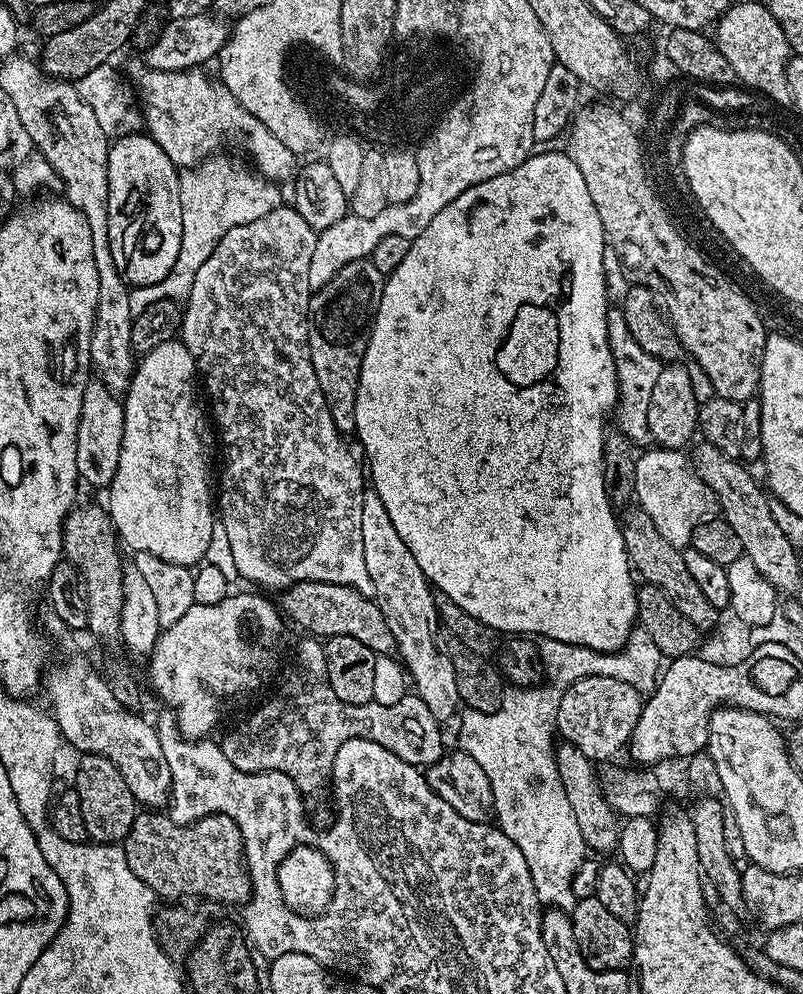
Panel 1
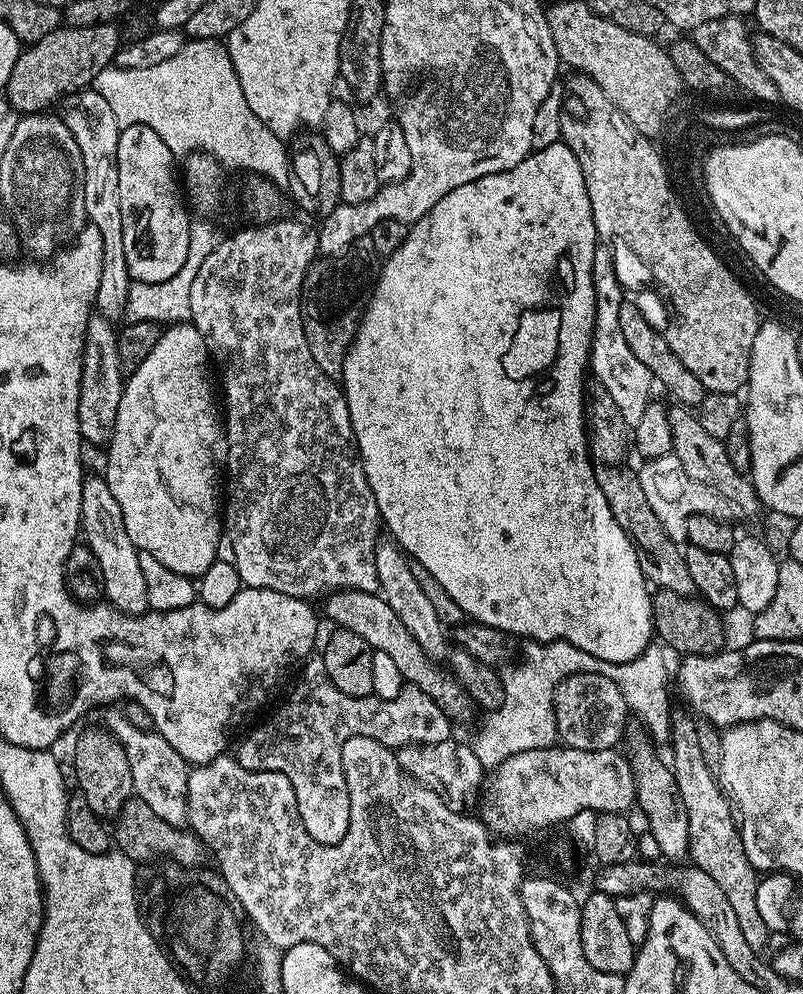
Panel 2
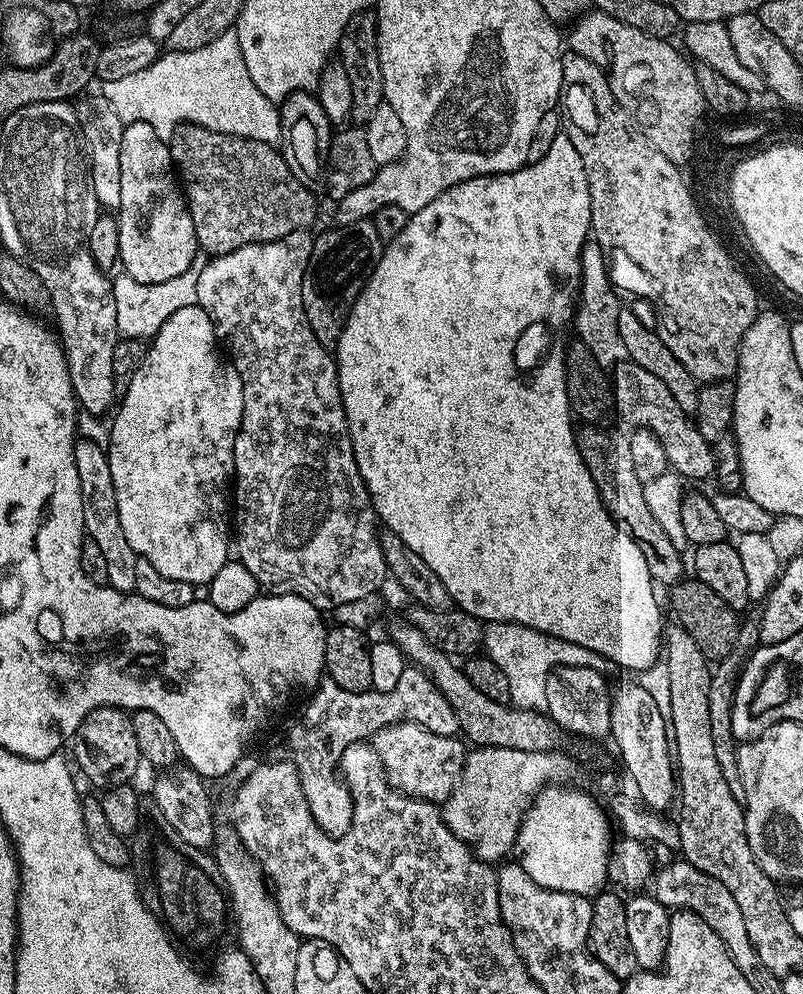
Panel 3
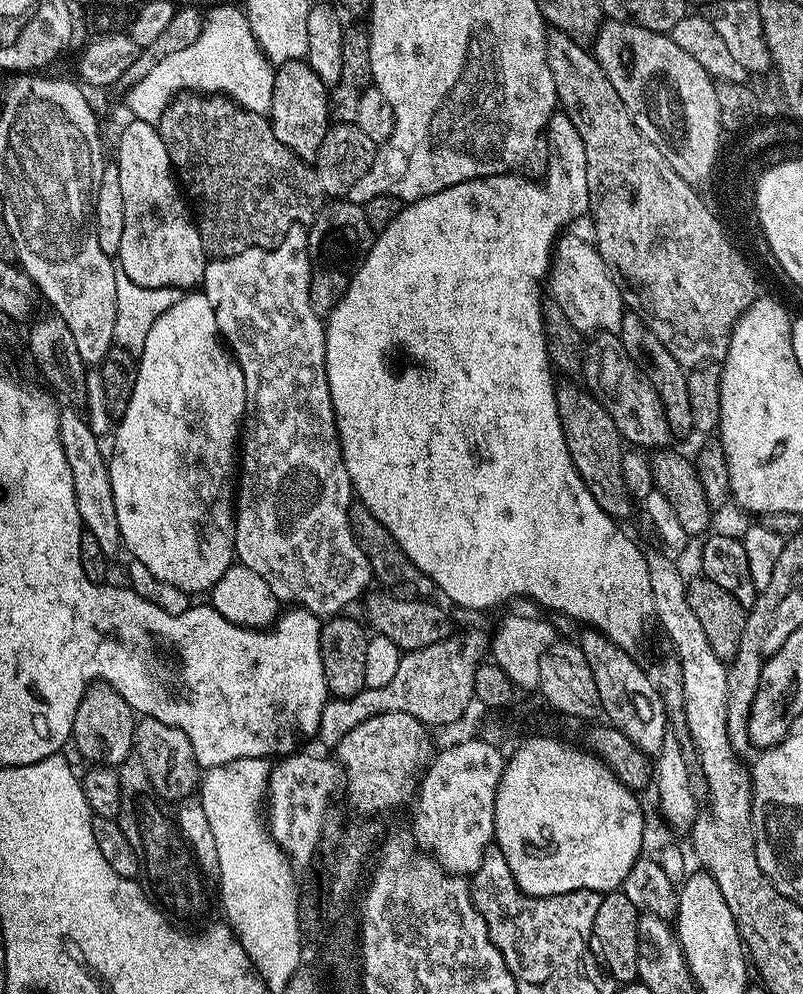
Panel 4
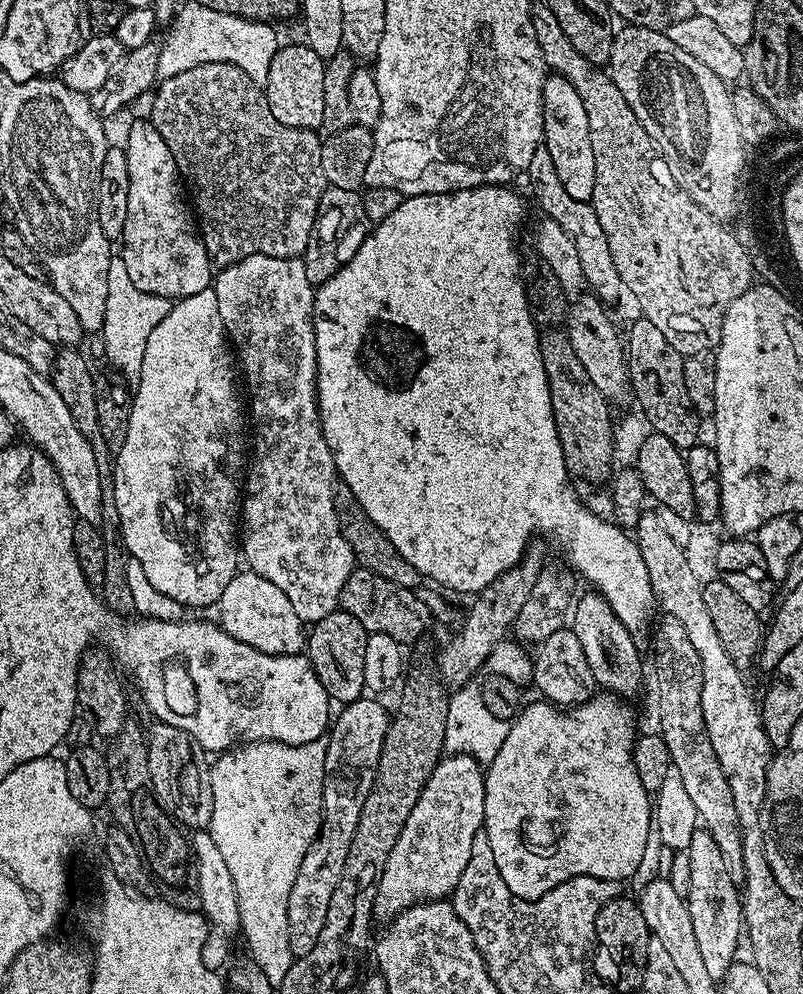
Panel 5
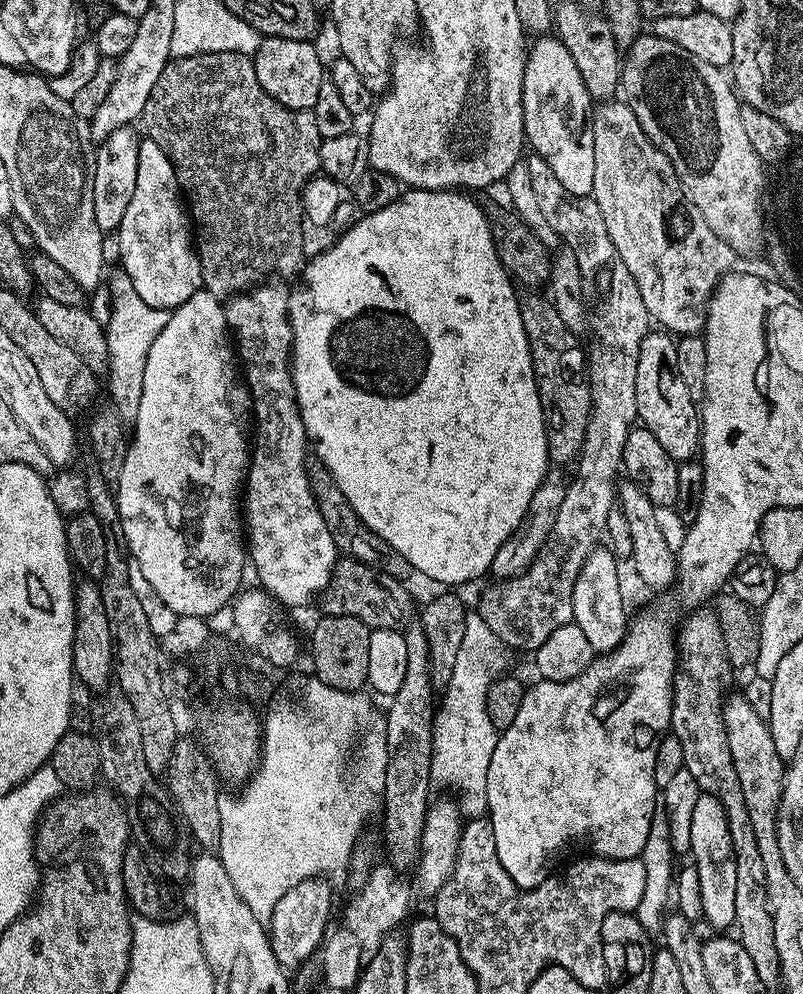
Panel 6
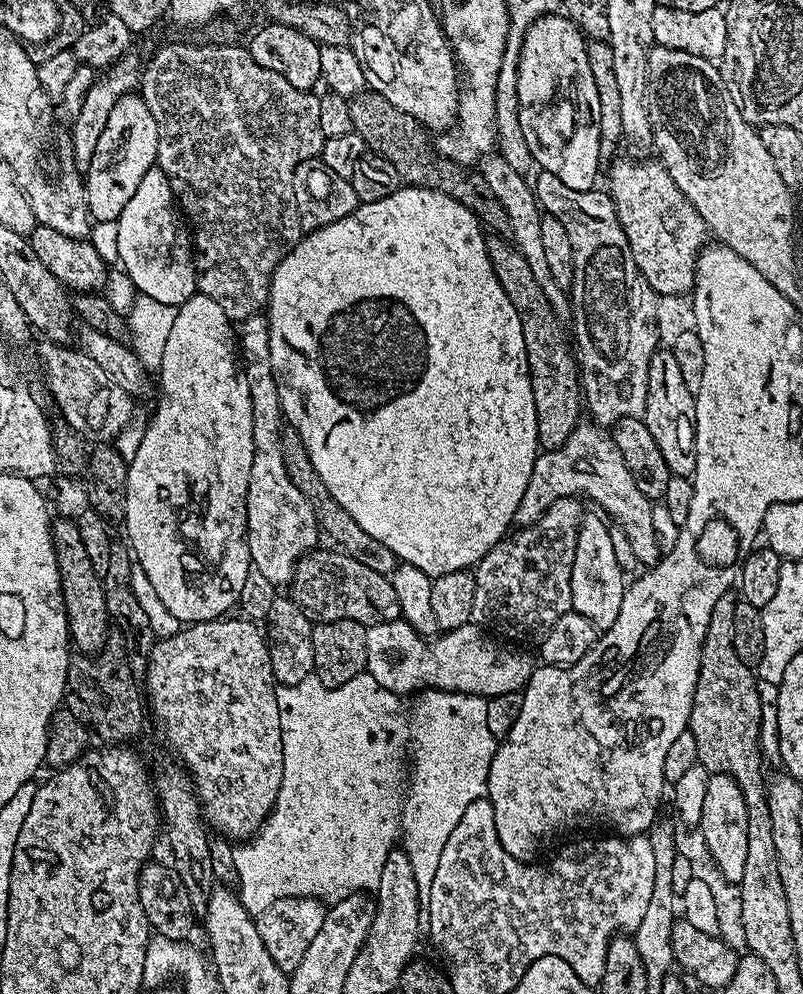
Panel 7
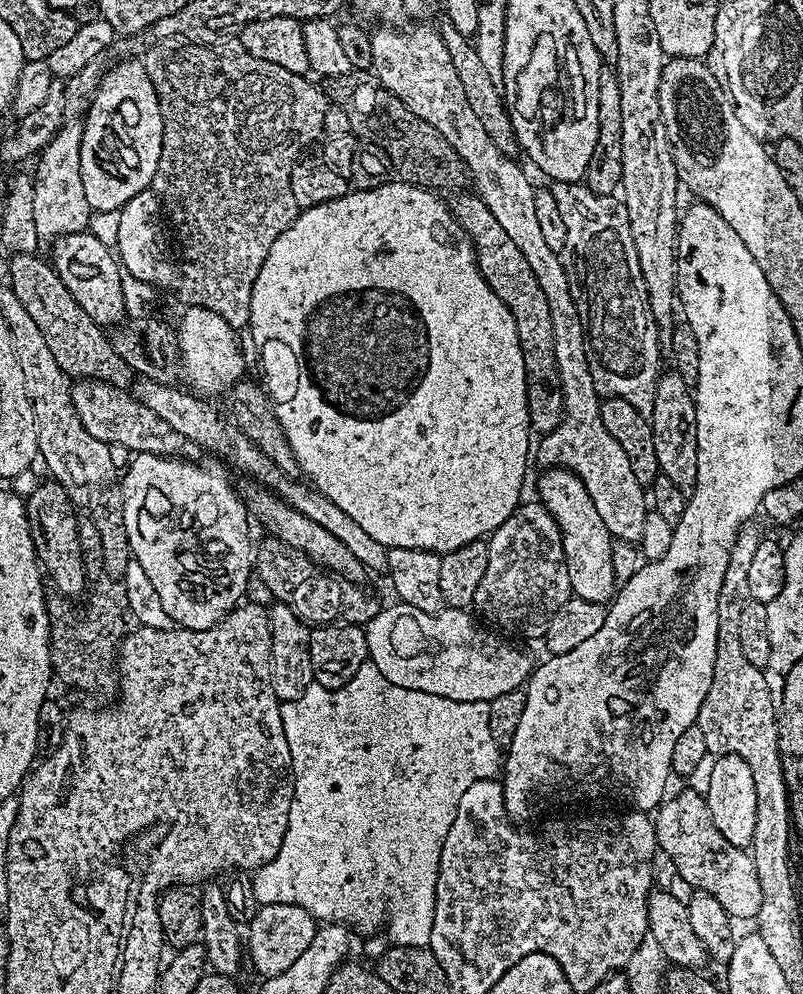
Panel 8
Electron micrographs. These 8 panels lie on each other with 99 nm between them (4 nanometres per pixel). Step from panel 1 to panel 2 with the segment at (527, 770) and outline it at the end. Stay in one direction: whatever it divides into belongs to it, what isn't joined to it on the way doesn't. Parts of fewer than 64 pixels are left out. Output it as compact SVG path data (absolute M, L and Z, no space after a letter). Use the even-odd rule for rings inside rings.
M538 640L527 641L518 659L503 669L502 686L506 690L506 698L502 706L496 712L487 713L483 717L485 720L481 722L476 737L470 740L481 766L485 770L495 770L514 754L553 747L558 740L554 702L556 688L566 678L579 672L597 672L610 678L610 682L614 682L618 690L622 690L622 698L629 709L635 715L637 712L642 716L643 722L652 728L651 739L656 742L667 741L669 735L664 733L664 690L670 686L670 672L668 676L668 660L663 651L665 649L659 643L653 642L646 646L646 650L642 650L638 658L619 664L602 662L594 658L594 654L586 654L586 650L578 650L578 646L570 642L555 640L542 644Z

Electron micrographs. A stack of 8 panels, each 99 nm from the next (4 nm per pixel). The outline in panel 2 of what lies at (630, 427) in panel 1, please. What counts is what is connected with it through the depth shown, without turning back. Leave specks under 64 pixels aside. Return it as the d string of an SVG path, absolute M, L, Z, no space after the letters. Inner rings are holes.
M598 246L594 250L594 294L596 295L596 321L592 331L592 355L590 357L590 372L595 383L606 386L606 394L614 398L618 405L618 411L622 418L626 418L629 426L641 421L649 401L653 399L652 388L654 381L650 370L639 360L638 354L626 342L622 335L622 326L619 322L619 315L622 306L626 303L626 289L618 282L618 274L614 270L614 258L609 248Z

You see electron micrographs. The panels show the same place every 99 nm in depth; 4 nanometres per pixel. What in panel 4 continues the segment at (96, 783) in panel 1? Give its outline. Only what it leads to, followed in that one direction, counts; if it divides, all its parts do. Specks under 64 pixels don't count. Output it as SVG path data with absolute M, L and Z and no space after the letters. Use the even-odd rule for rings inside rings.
M95 683L93 690L85 697L80 709L72 715L71 743L92 766L119 766L128 756L133 755L136 739L137 713L109 684Z

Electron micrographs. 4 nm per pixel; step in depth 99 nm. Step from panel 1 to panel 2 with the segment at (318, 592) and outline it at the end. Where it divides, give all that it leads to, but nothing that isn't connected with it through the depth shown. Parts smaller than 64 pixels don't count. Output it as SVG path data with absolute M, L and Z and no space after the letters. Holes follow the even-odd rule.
M340 589L337 592L329 593L325 597L324 612L334 622L335 627L350 630L366 640L373 651L389 655L397 664L407 685L422 690L435 705L453 722L466 722L476 714L476 707L469 695L462 690L460 683L451 676L449 671L438 669L435 661L429 659L425 651L415 641L403 625L402 620L391 609L383 595L376 592L354 591L352 589Z

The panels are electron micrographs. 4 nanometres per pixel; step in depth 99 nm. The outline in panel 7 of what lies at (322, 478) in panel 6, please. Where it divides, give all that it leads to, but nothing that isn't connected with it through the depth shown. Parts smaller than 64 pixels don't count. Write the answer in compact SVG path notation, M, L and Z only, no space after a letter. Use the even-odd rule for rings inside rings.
M288 426L281 431L279 438L280 449L284 452L284 461L286 462L286 474L290 474L290 482L294 482L294 487L301 492L302 498L306 498L306 502L310 502L310 510L314 510L314 518L321 533L325 537L329 536L336 543L333 545L339 551L362 562L362 566L370 566L370 570L390 574L398 563L395 554L386 546L382 546L382 542L370 538L370 534L366 534L366 530L362 530L362 526L358 526L358 522L354 522L354 518L350 514L346 514L346 510L342 510L342 506L338 506L338 502L334 502L330 490L326 490L326 482L322 482L322 478L318 478L318 470L314 470L314 464L310 462L308 451L300 435Z

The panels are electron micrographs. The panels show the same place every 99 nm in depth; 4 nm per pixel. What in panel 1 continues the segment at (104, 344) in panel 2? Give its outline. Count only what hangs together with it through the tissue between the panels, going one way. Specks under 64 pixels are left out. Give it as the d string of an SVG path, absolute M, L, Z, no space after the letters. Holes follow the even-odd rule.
M102 382L89 383L88 389L82 394L82 414L78 422L78 442L76 443L76 461L78 462L78 474L83 483L93 484L94 487L100 490L107 489L108 485L112 483L116 471L118 470L118 458L122 455L122 434L124 433L124 405L121 397L115 396L112 391L108 389Z

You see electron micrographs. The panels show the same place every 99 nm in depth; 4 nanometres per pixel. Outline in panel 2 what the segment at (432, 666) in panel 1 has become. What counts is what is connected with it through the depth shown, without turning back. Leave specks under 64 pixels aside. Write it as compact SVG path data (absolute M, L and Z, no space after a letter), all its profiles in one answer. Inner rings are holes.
M395 542L387 543L377 543L374 554L376 583L379 591L395 614L398 614L403 625L410 630L410 634L414 636L415 641L418 642L429 659L435 662L443 661L450 651L450 644L444 641L446 625L438 618L438 613L435 612L430 598L426 598L426 594L422 594L422 586L418 586L418 578L414 578L412 564L404 549Z

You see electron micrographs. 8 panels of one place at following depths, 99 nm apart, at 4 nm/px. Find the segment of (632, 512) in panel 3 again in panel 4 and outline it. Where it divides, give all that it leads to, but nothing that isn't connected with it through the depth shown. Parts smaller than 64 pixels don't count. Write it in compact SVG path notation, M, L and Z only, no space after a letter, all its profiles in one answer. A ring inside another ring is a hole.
M561 383L556 389L556 401L570 458L578 474L586 482L590 494L594 494L598 506L602 506L602 510L606 510L608 516L624 522L632 512L634 500L623 482L622 462L626 448L622 443L618 426L614 426L614 418L606 414L606 410L592 397L591 392L579 383L564 383L568 384Z

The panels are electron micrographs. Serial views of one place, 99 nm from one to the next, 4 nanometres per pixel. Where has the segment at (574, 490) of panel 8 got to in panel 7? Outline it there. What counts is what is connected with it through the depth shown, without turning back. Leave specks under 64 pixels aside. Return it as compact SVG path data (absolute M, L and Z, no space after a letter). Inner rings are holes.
M584 514L580 518L574 566L570 574L571 611L582 614L582 618L589 620L597 630L603 630L614 626L614 618L618 618L618 610L622 610L626 573L618 566L618 557L614 555L609 525L599 515L596 516Z

